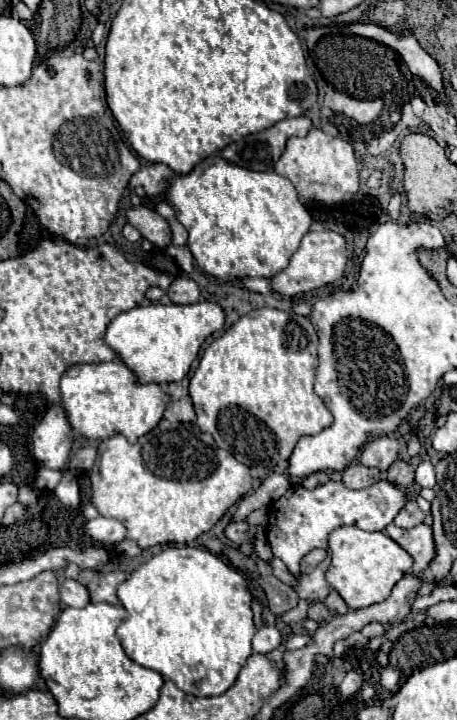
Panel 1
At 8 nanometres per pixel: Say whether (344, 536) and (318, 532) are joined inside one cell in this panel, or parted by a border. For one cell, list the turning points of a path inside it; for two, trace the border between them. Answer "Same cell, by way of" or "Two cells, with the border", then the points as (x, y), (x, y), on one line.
Two cells, with the border (328, 550), (329, 535), (333, 531), (339, 529), (339, 527), (355, 526), (359, 527), (359, 529), (362, 529), (363, 531), (384, 532)

